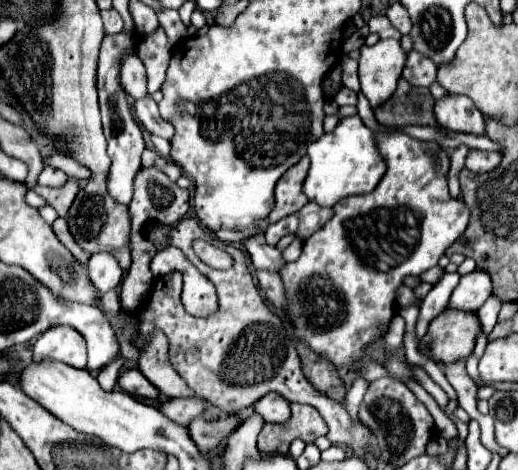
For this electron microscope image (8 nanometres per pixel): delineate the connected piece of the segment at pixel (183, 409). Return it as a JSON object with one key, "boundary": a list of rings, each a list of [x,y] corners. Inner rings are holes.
{"boundary":[[[168,398],[158,408],[166,418],[174,420],[176,424],[188,426],[192,418],[196,418],[204,412],[204,400],[200,400],[200,398]]]}

